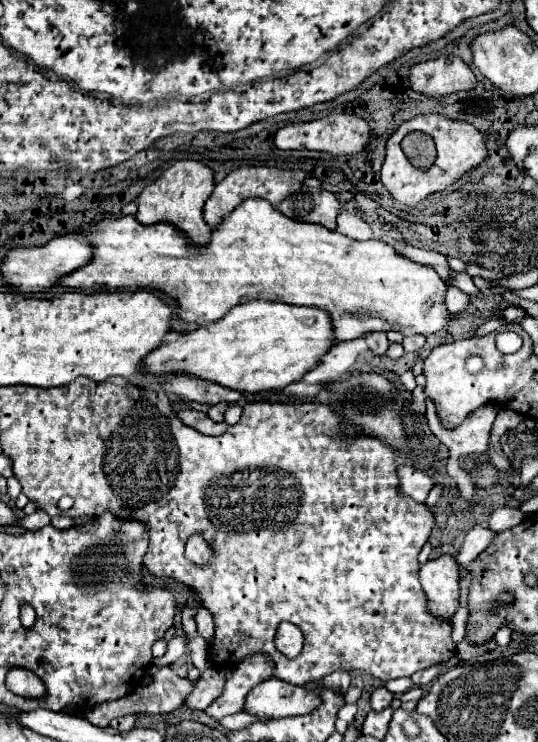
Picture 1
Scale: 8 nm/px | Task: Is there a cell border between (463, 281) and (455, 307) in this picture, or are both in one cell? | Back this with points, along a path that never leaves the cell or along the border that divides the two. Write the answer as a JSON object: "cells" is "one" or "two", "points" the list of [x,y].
{"cells":"two","points":[[450,285],[456,286],[458,289],[464,291],[464,293],[471,295],[471,298],[474,299]]}

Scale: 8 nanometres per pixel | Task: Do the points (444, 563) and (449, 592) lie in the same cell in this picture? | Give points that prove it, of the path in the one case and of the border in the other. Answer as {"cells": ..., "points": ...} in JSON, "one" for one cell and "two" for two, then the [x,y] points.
{"cells":"one","points":[[441,579]]}

